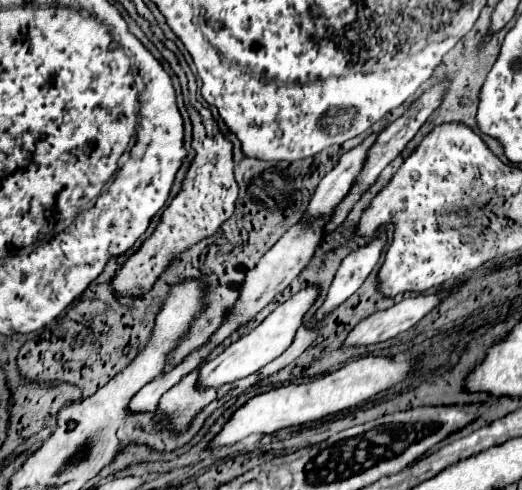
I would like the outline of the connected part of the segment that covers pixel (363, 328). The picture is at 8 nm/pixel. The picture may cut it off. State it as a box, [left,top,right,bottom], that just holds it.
[344,291,448,345]

